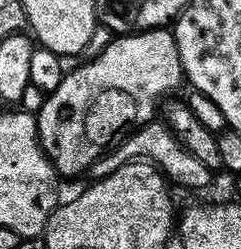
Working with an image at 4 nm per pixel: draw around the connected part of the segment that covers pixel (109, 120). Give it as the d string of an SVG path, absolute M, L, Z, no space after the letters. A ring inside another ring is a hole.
M167 27L117 35L109 39L108 45L97 56L85 59L77 63L75 68L65 71L58 88L45 95L42 110L35 113L40 149L46 153L48 161L56 167L61 177L76 176L79 172L80 175L87 173L89 166L117 143L116 132L123 133L129 127L127 118L119 112L119 108L124 104L120 96L129 96L132 99L128 104L130 111L144 116L140 118L148 118L152 112L151 100L162 99L167 92L174 91L179 84L182 84L183 80L184 71L178 58L176 39ZM108 92L117 92L120 96L108 100Z

